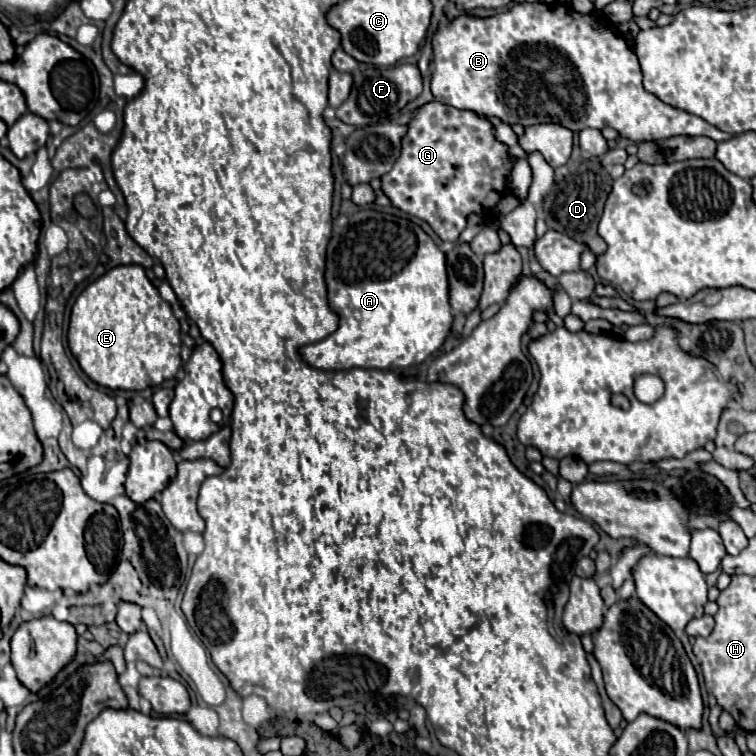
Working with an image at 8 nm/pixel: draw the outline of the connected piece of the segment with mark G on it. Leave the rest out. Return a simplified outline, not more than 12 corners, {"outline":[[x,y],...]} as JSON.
{"outline":[[428,102],[382,176],[396,208],[456,240],[514,162],[488,120]]}

